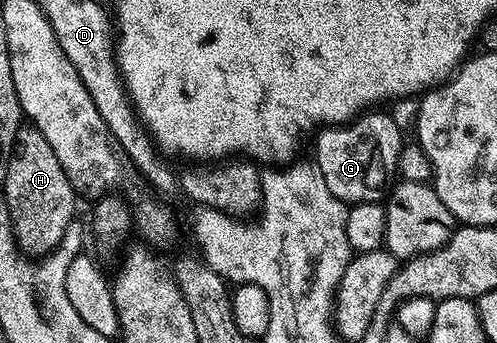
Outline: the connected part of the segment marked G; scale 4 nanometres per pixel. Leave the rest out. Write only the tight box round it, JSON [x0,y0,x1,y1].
[313,109,404,205]

